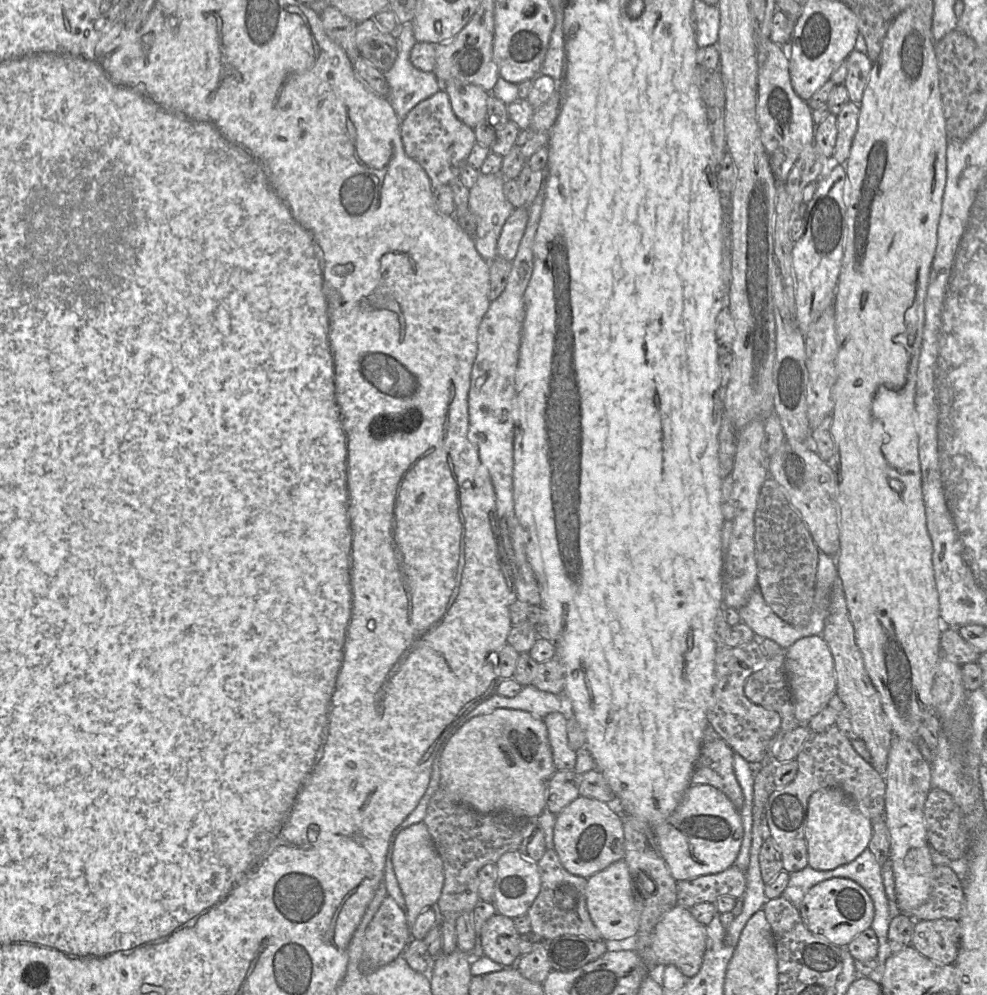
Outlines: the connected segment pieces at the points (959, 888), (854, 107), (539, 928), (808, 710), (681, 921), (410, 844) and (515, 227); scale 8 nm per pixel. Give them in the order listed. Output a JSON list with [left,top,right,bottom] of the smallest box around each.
[[910,866,964,921],[824,101,859,165],[526,849,603,941],[785,635,836,725],[651,905,706,978],[392,822,444,930],[497,207,529,261]]

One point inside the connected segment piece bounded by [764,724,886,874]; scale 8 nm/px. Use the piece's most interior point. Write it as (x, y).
(827, 760)

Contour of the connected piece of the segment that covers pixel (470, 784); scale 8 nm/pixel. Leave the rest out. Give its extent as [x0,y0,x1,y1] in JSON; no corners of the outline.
[437,709,557,818]

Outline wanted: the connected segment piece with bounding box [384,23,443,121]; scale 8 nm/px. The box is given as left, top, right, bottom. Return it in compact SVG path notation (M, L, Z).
M411 23L398 24L392 33L397 38L398 55L393 66L384 73L389 86L387 98L397 117L402 121L419 102L429 98L441 85L431 72L415 68L410 61L410 51L417 42Z

